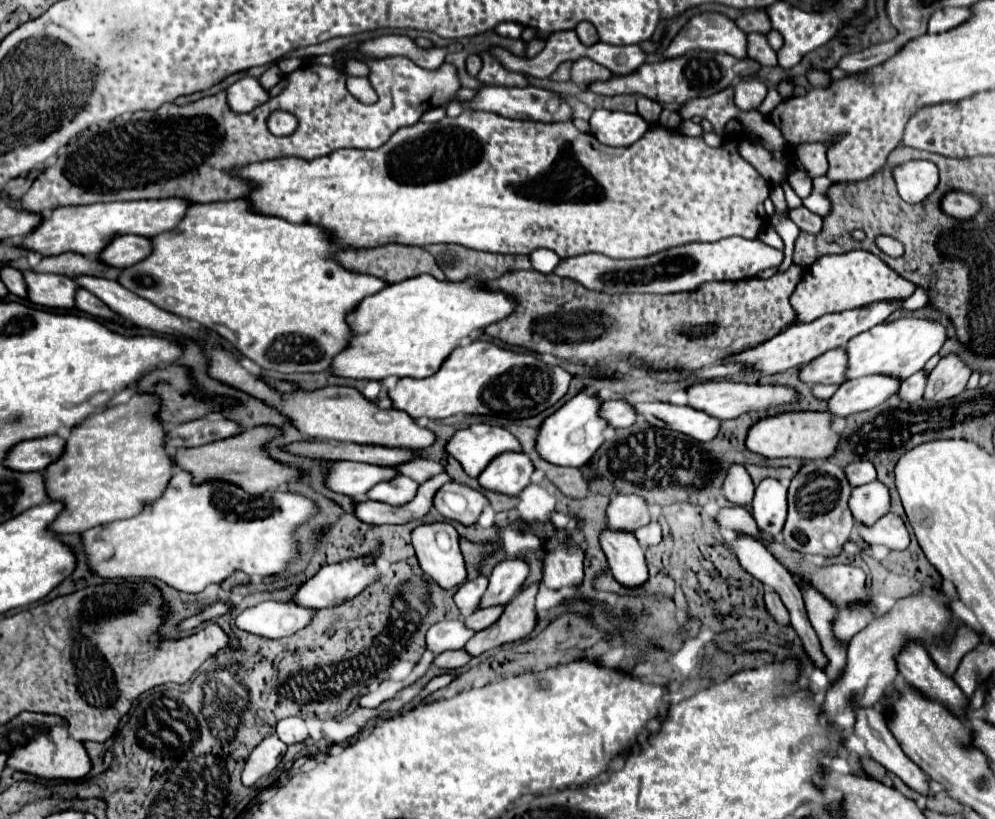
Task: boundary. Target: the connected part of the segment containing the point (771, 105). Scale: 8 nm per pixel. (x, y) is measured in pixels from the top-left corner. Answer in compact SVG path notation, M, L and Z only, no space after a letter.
M770 88L770 90L768 90L768 96L764 98L764 102L762 102L756 110L758 110L760 114L768 116L768 114L778 106L778 104L780 104L780 94L776 92L776 88Z

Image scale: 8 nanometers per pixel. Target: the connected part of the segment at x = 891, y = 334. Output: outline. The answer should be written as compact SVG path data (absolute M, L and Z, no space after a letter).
M900 318L888 324L874 326L872 330L866 330L864 334L858 334L846 344L846 356L848 356L848 368L846 368L846 380L860 378L860 376L892 376L898 382L904 382L942 348L946 340L946 330L940 322L932 320L916 320L916 318Z

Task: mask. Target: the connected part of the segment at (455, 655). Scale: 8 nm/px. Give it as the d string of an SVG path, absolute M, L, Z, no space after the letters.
M452 650L452 652L446 652L446 654L440 654L436 656L436 660L432 662L436 668L448 672L448 670L458 670L462 666L466 666L470 662L468 654L464 654L464 650Z

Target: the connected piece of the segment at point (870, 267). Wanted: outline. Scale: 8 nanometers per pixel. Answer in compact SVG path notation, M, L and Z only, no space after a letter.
M864 250L826 256L826 261L816 261L806 272L807 275L801 278L790 297L798 324L812 322L824 314L862 308L874 302L906 300L916 290L910 282L904 282L904 278L892 272L878 256Z

